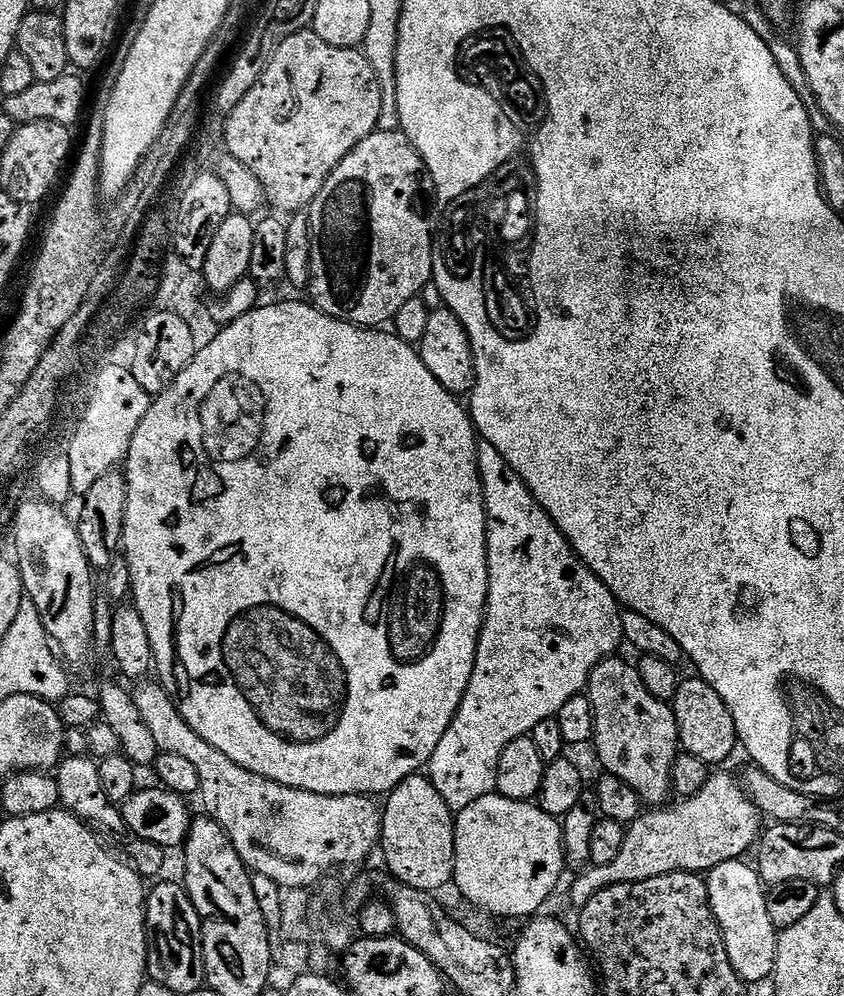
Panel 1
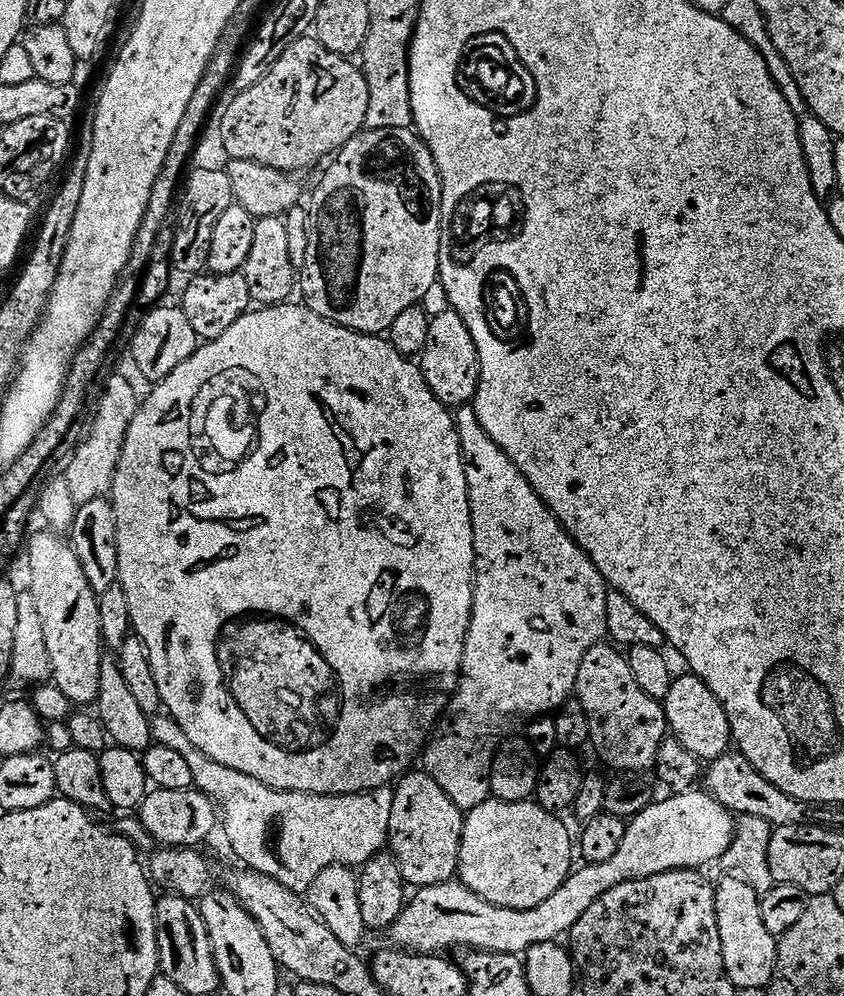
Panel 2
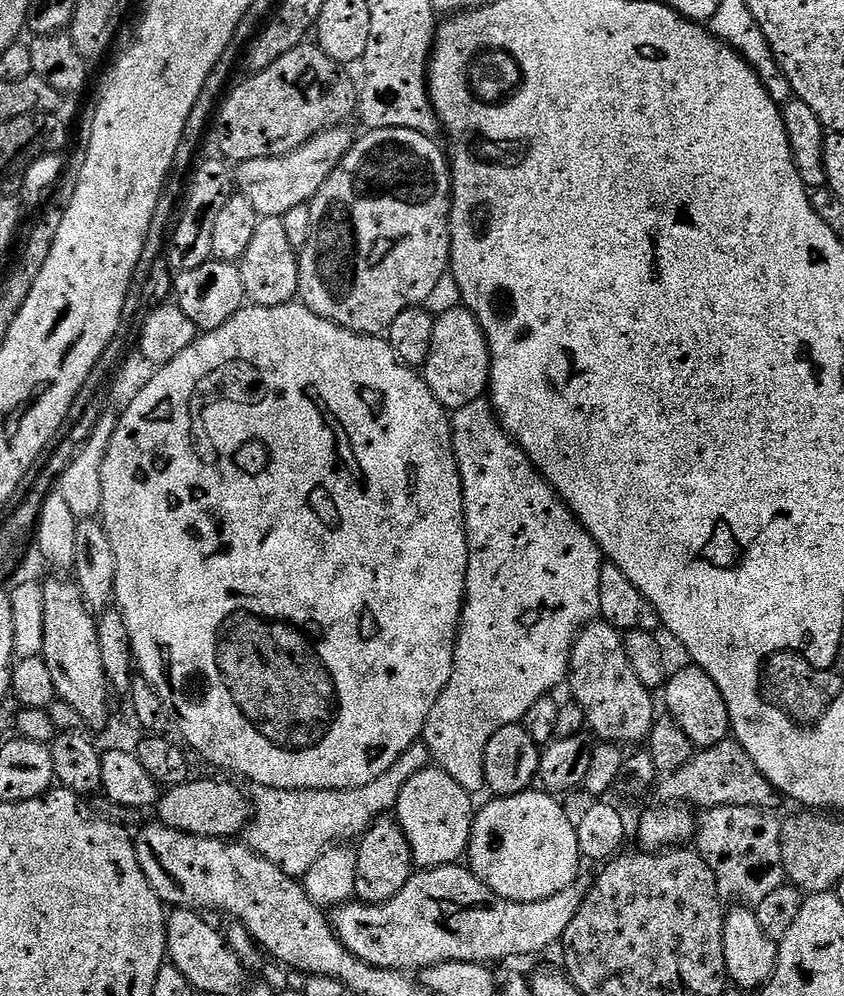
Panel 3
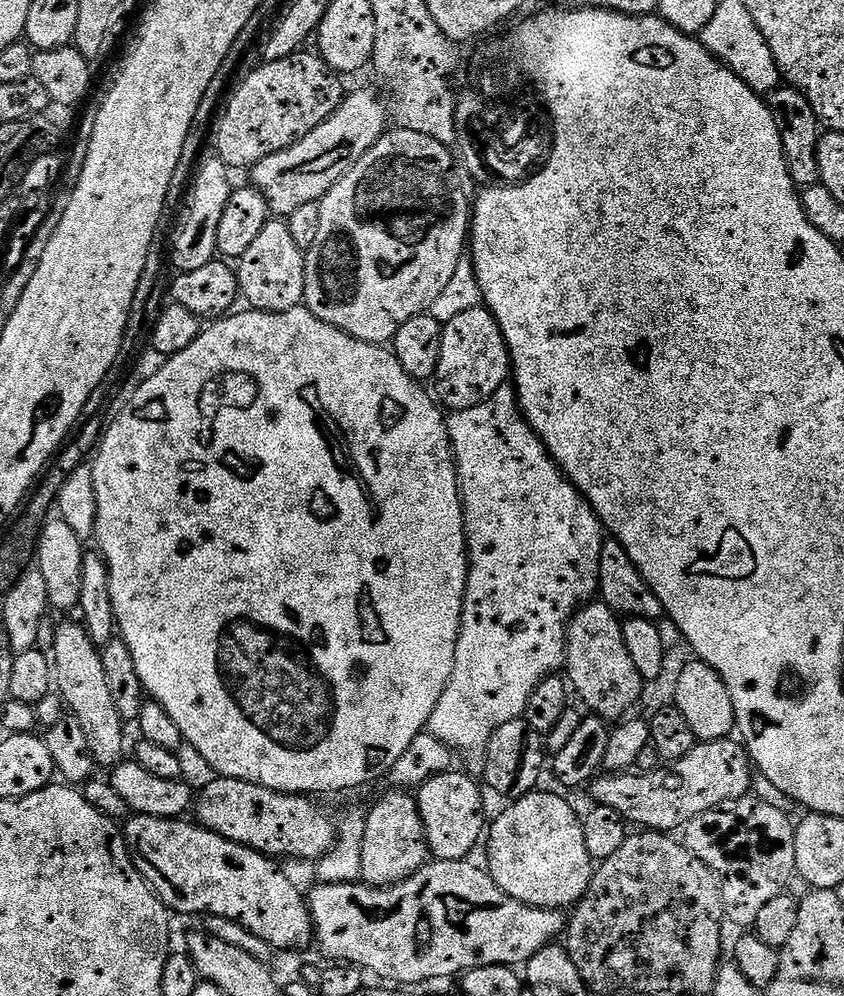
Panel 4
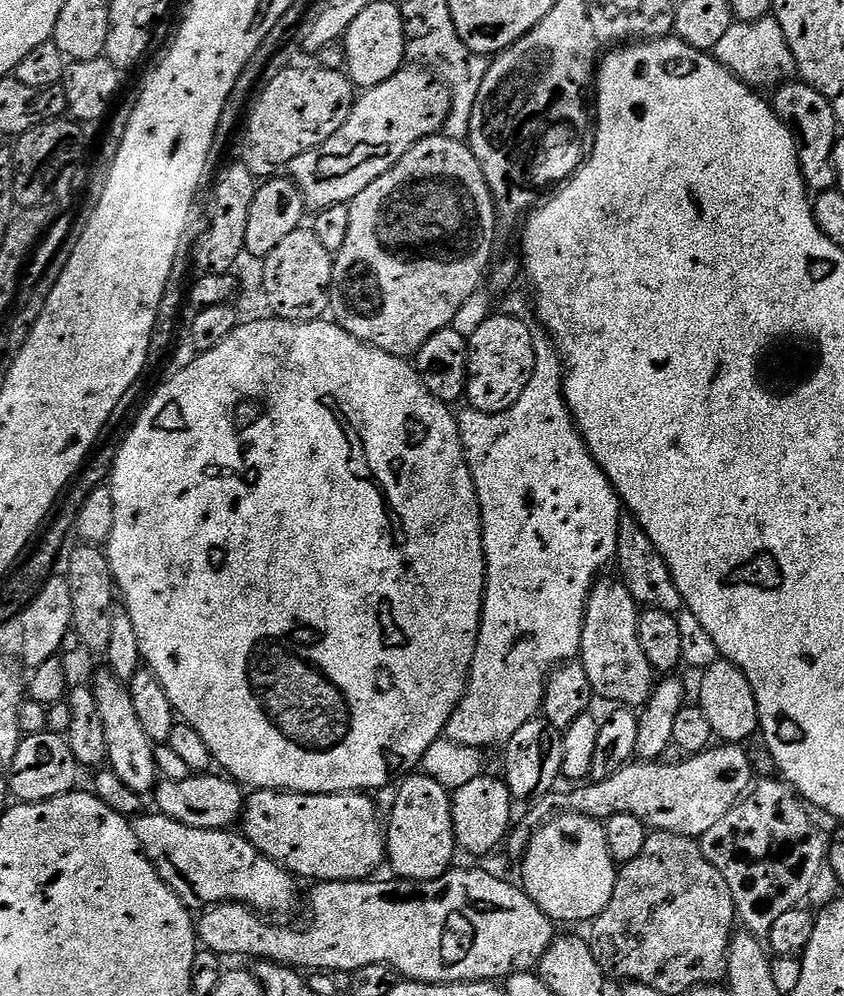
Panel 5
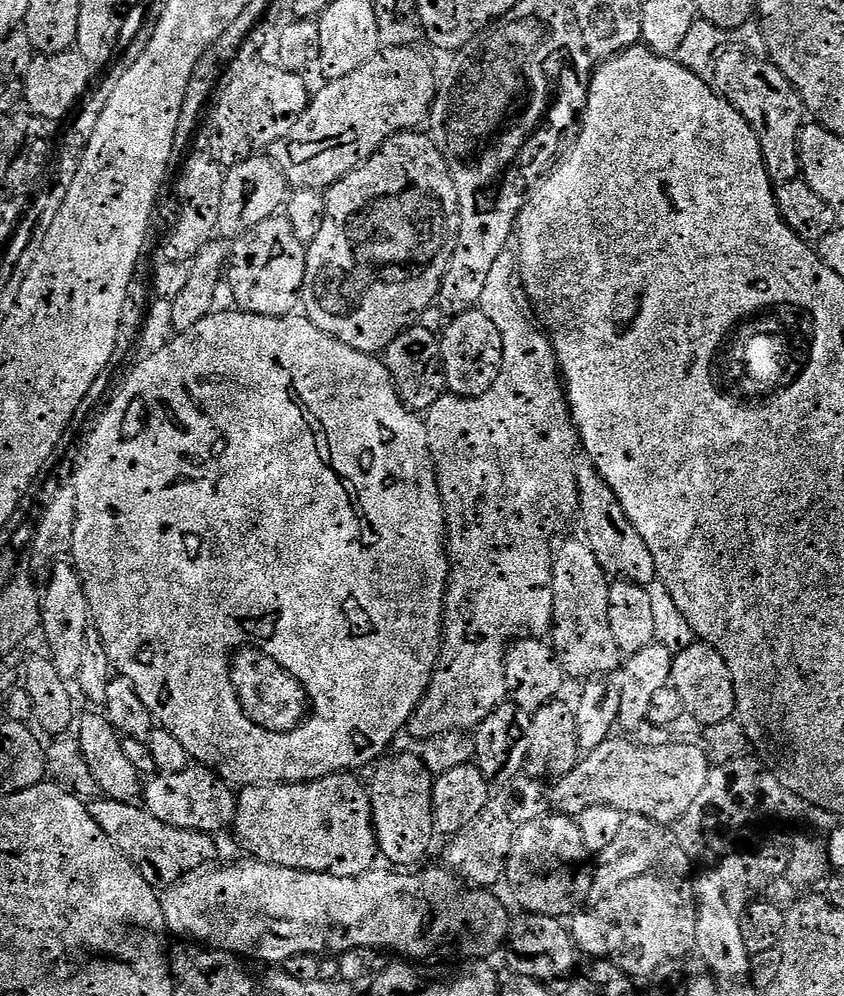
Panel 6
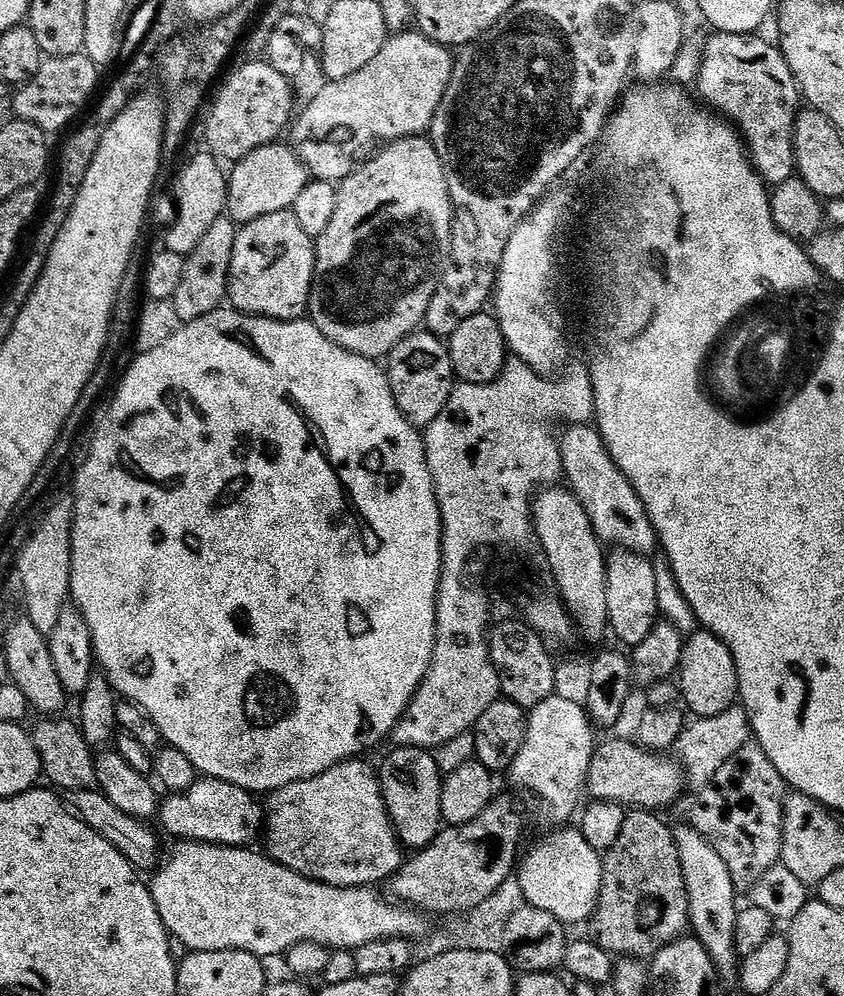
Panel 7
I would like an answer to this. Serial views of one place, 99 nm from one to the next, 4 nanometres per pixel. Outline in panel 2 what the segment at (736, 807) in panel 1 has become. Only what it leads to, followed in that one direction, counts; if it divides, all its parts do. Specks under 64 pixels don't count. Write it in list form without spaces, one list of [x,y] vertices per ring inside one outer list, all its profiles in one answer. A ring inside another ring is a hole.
[[[701,790],[677,791],[675,794],[668,794],[665,800],[657,799],[646,810],[631,817],[627,821],[626,838],[622,838],[622,846],[606,862],[597,864],[585,863],[584,868],[577,867],[569,876],[568,881],[558,889],[542,906],[534,906],[530,910],[514,910],[503,908],[497,904],[486,902],[459,882],[447,884],[435,884],[429,888],[419,889],[416,897],[409,899],[404,905],[404,913],[392,924],[390,935],[391,943],[401,949],[417,954],[444,954],[447,948],[455,944],[468,944],[469,949],[483,950],[485,952],[511,952],[513,954],[527,953],[528,949],[538,946],[542,942],[550,940],[559,941],[560,935],[571,933],[573,926],[590,910],[590,906],[606,890],[614,890],[614,886],[622,886],[622,882],[650,878],[654,874],[663,872],[676,872],[680,868],[703,869],[703,864],[712,864],[723,861],[726,850],[730,846],[732,836],[736,832],[737,821],[728,808],[715,800],[707,791]]]

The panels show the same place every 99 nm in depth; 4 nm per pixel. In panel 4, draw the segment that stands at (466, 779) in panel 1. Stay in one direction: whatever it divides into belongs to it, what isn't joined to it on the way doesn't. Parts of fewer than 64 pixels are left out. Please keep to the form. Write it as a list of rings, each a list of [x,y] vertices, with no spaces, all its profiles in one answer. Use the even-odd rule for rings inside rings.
[[[505,386],[498,389],[489,400],[483,400],[478,406],[467,408],[461,412],[452,412],[447,417],[448,437],[452,443],[452,455],[456,457],[456,480],[460,483],[460,501],[464,504],[464,533],[468,539],[468,581],[464,595],[464,609],[460,619],[460,637],[454,658],[454,670],[450,674],[450,682],[446,690],[442,690],[442,698],[428,720],[427,731],[438,738],[445,746],[452,749],[457,757],[464,759],[463,767],[467,775],[480,778],[484,775],[484,759],[488,749],[488,739],[498,726],[506,726],[506,722],[519,720],[528,711],[528,703],[535,688],[543,680],[551,677],[556,667],[566,660],[566,637],[568,625],[578,609],[589,603],[597,595],[600,587],[600,555],[606,539],[596,512],[588,505],[584,495],[573,486],[567,476],[560,471],[556,461],[546,450],[538,434],[528,425],[524,413],[520,411],[520,402],[516,399],[516,389]]]

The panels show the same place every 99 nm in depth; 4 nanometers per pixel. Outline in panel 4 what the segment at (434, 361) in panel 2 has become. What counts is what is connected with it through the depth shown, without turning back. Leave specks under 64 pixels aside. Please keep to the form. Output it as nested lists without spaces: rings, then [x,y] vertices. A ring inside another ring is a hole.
[[[468,308],[458,313],[449,324],[443,325],[434,385],[435,395],[445,409],[461,412],[478,406],[483,400],[489,400],[498,389],[505,387],[509,376],[508,347],[498,322],[487,308]]]

